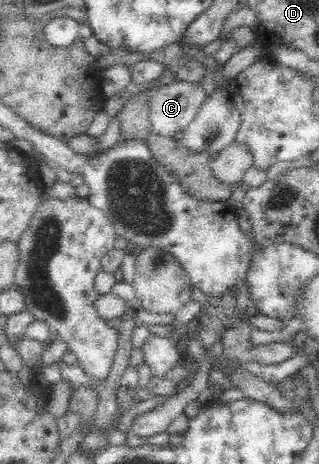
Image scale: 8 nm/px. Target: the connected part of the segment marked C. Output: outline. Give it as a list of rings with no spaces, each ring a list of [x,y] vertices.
[[[177,80],[155,90],[147,102],[151,133],[174,137],[194,121],[206,99],[202,83]]]

